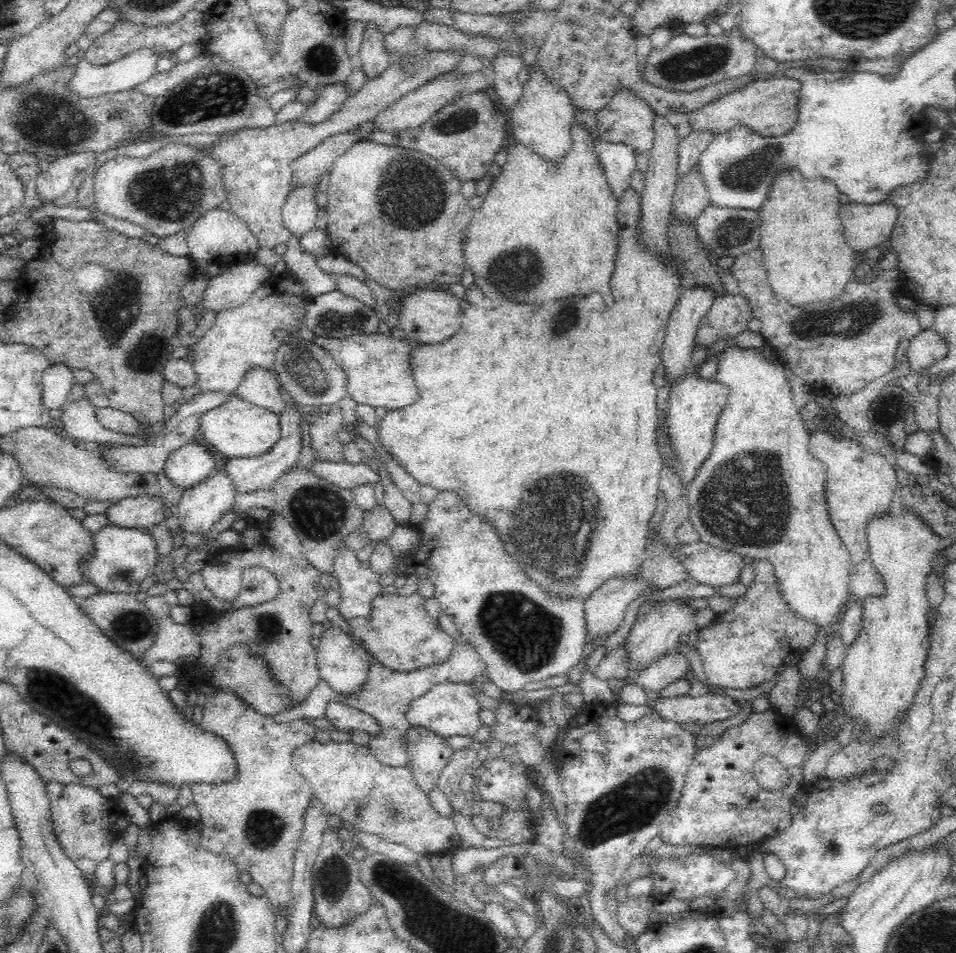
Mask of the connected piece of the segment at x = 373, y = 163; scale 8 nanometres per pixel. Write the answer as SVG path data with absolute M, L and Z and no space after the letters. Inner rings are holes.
M356 141L328 170L324 189L327 193L326 234L332 243L331 253L354 262L372 280L392 290L408 286L460 283L464 274L464 231L475 210L462 193L458 180L445 164L432 156L396 145Z

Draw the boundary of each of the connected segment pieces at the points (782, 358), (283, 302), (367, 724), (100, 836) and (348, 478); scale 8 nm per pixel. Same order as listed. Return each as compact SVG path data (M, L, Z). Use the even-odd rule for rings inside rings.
M760 248L745 253L744 255L738 255L734 258L734 263L732 266L729 267L729 273L732 274L732 276L736 279L736 282L738 282L738 288L740 288L741 294L748 299L752 316L760 320L761 329L759 333L765 338L765 342L769 343L774 349L776 360L782 362L782 364L788 364L790 370L796 374L796 376L802 378L806 384L810 384L810 386L812 386L812 390L814 390L818 396L850 396L850 394L854 394L856 391L864 388L864 386L866 386L866 384L869 382L880 378L880 376L884 376L884 374L890 372L894 368L895 354L898 343L902 340L910 340L915 334L918 334L921 331L915 310L918 306L925 304L923 304L923 302L919 302L919 300L913 300L916 303L916 306L912 312L905 311L904 309L900 309L900 307L898 307L895 299L897 285L895 269L880 271L875 280L867 283L860 283L857 280L850 280L850 282L846 284L844 292L838 296L838 300L835 298L834 300L816 300L816 302L812 302L810 304L796 306L788 304L786 300L782 300L777 297L776 294L774 294L774 291L767 281L767 272L764 268L766 262L764 261L763 255L764 253L762 253Z
M286 275L285 277L279 276L263 283L244 304L240 304L236 308L217 311L214 325L192 346L191 353L195 357L193 369L197 375L192 391L202 393L210 391L235 392L240 380L244 378L244 374L248 370L256 367L262 367L262 369L267 371L272 369L275 353L283 343L281 339L274 335L274 332L276 330L290 330L296 320L300 320L300 316L306 316L309 302L310 296L306 294L302 281L293 275Z
M334 699L327 704L324 717L336 727L336 731L359 730L368 733L371 737L378 736L382 732L380 725L375 718L372 718L372 715L340 703L340 701L334 701Z
M48 782L45 784L50 801L50 818L54 834L64 849L66 856L82 871L89 885L97 885L94 872L100 861L109 858L112 843L120 838L116 821L124 816L124 811L116 799L100 795L96 788L82 784L60 784Z
M318 460L312 464L314 475L340 488L354 490L362 484L375 485L381 478L376 469L366 464L349 464L348 462L323 462Z

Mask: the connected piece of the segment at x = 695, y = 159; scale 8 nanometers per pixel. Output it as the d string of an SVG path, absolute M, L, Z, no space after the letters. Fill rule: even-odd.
M694 130L679 142L678 176L686 176L699 162L704 149L714 140L716 134L707 130Z

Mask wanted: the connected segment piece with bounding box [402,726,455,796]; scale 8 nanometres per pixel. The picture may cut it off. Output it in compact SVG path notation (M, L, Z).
M419 726L408 729L402 742L408 753L406 767L412 771L416 785L429 796L429 792L438 787L439 774L451 761L455 750L448 746L448 738L438 736L434 731Z

